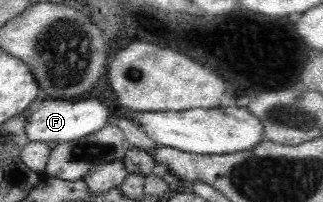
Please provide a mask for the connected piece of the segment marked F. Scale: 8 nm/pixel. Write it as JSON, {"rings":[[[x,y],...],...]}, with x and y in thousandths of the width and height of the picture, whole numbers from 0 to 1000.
{"rings":[[[257,480],[254,490],[217,495],[130,495],[130,525],[77,584],[77,663],[93,708],[204,708],[229,688],[248,688],[328,624],[328,589],[344,564],[328,520],[297,490]]]}

